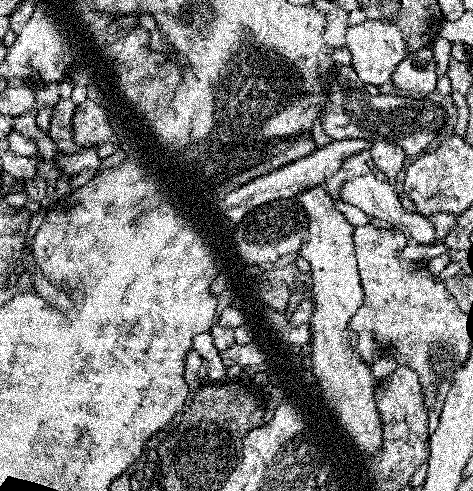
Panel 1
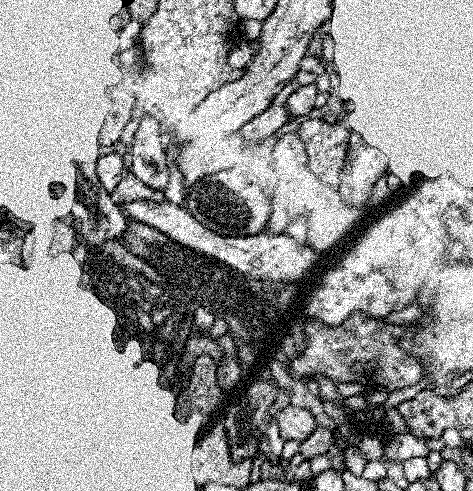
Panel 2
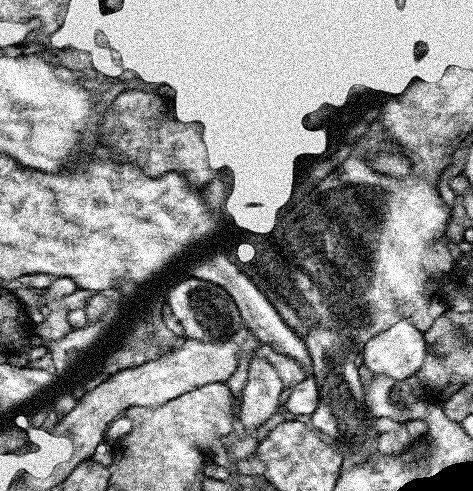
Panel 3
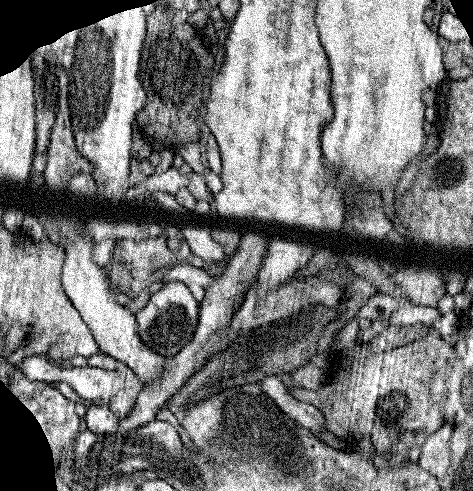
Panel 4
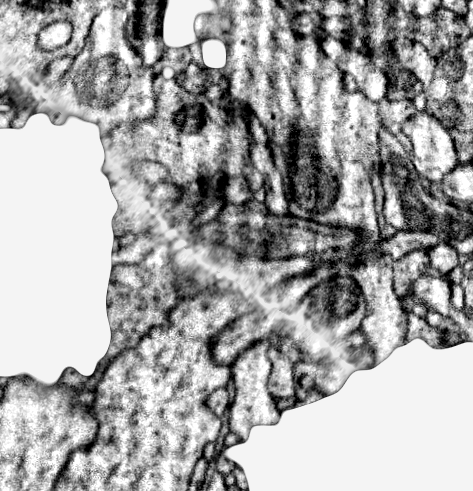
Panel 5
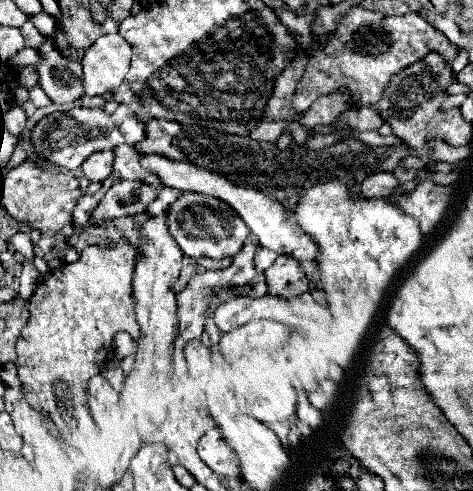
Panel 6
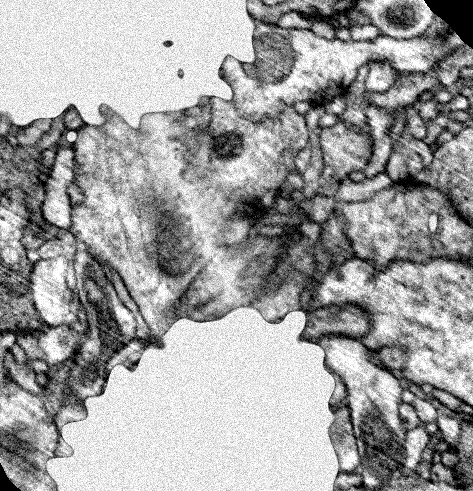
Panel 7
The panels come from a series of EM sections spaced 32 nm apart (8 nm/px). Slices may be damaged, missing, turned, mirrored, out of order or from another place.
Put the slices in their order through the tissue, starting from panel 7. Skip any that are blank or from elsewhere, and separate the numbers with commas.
7, 5, 4, 1, 3, 2, 6

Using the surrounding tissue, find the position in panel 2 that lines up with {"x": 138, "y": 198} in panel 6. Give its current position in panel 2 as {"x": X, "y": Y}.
{"x": 159, "y": 175}

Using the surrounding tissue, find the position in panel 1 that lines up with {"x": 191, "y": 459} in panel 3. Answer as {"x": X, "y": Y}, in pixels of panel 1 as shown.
{"x": 425, "y": 278}

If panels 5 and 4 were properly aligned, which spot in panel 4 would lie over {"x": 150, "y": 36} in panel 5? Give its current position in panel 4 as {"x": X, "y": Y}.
{"x": 466, "y": 459}

